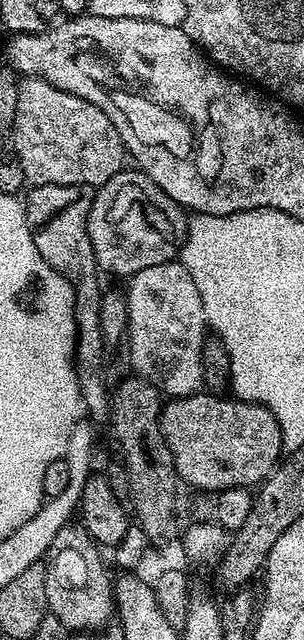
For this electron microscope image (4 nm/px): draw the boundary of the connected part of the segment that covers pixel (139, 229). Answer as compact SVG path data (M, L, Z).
M124 168L112 180L94 190L88 212L87 232L91 238L97 269L110 274L129 276L179 257L186 241L188 214L147 174L137 168Z

